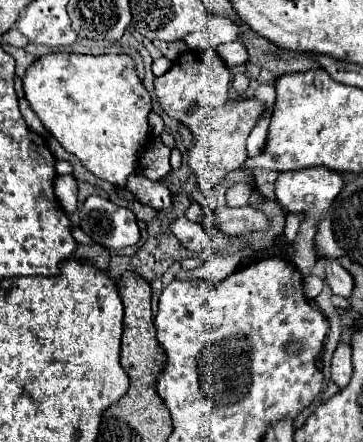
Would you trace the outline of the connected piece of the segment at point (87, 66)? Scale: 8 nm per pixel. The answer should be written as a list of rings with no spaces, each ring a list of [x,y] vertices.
[[[51,52],[27,68],[23,92],[47,136],[75,154],[89,172],[119,188],[137,172],[139,152],[149,140],[147,116],[151,112],[151,96],[137,78],[131,56]]]

